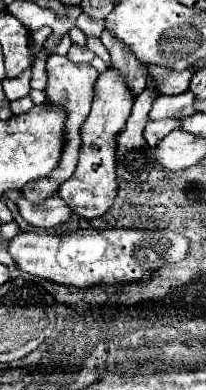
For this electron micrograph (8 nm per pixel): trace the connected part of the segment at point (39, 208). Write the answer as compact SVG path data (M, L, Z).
M20 192L16 206L18 206L22 218L28 224L38 226L38 228L60 226L60 224L68 222L72 216L70 208L64 204L64 200L60 200L60 196L50 196L50 200L44 200L44 204L32 204L30 200L24 200L24 196Z

